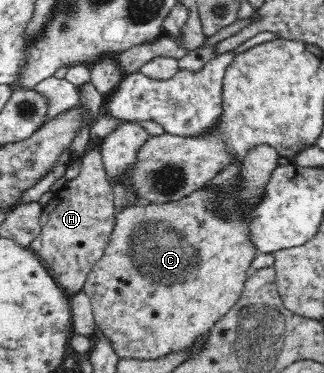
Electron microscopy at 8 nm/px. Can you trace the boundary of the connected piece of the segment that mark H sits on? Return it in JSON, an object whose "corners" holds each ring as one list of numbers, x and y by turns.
{"corners":[[96,143,82,154,78,175,54,192,52,200,43,207,40,235,28,247,68,294,83,289,88,273,108,245,117,212,113,201,113,190,102,160,102,148]]}

